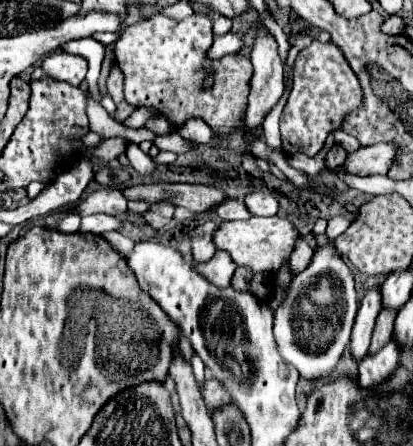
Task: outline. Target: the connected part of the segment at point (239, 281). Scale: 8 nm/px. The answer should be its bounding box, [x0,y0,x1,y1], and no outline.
[231,267,255,291]

